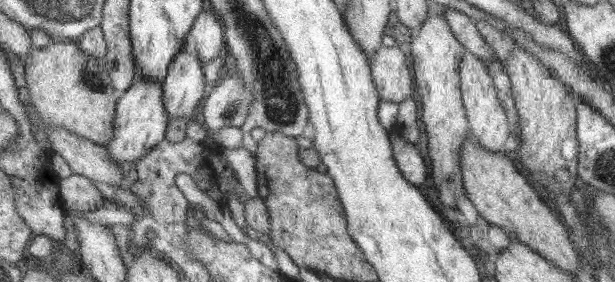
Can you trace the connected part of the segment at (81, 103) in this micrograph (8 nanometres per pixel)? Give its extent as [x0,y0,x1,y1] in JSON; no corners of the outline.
[24,40,124,146]

